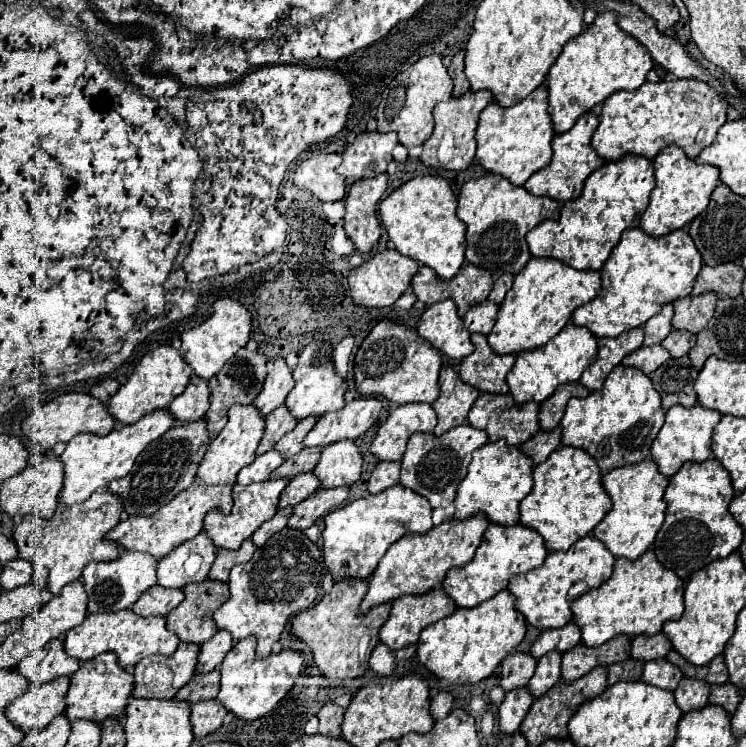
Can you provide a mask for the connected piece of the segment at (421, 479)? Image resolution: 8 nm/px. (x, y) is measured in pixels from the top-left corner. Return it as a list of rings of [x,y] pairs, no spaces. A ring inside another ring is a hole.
[[[470,424],[456,426],[454,430],[448,430],[442,436],[434,436],[428,432],[412,434],[404,458],[402,458],[402,470],[400,470],[400,484],[414,490],[416,494],[424,496],[432,508],[446,508],[452,504],[458,482],[466,476],[466,468],[470,464],[472,452],[488,442],[486,434],[482,430],[474,430]]]

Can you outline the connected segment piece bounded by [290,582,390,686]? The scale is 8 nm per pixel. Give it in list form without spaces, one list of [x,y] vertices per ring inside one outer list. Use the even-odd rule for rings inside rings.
[[[352,582],[352,584],[354,586],[346,586],[346,590],[340,590],[340,586],[334,586],[332,592],[326,594],[318,604],[314,604],[312,608],[308,608],[292,618],[292,628],[290,628],[292,636],[296,640],[302,640],[308,644],[308,648],[314,656],[314,664],[320,668],[320,674],[326,676],[328,680],[332,680],[330,686],[340,686],[340,682],[344,682],[348,678],[358,678],[366,672],[370,654],[372,654],[374,646],[378,644],[378,630],[390,616],[390,602],[374,606],[366,616],[360,616],[358,606],[360,606],[362,598],[366,596],[366,582]]]

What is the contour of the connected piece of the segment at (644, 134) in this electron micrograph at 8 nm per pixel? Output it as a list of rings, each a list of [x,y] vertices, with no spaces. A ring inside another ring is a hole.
[[[698,80],[644,82],[634,92],[616,92],[602,104],[600,124],[592,136],[594,150],[608,162],[620,160],[626,154],[654,160],[656,154],[676,144],[688,158],[696,158],[716,138],[718,128],[726,122],[728,102],[722,94]]]

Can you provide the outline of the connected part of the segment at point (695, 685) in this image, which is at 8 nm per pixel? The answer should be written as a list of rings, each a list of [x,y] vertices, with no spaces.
[[[682,678],[678,690],[674,692],[674,698],[678,708],[686,714],[686,712],[704,708],[708,704],[708,694],[710,694],[710,686],[704,680]]]

